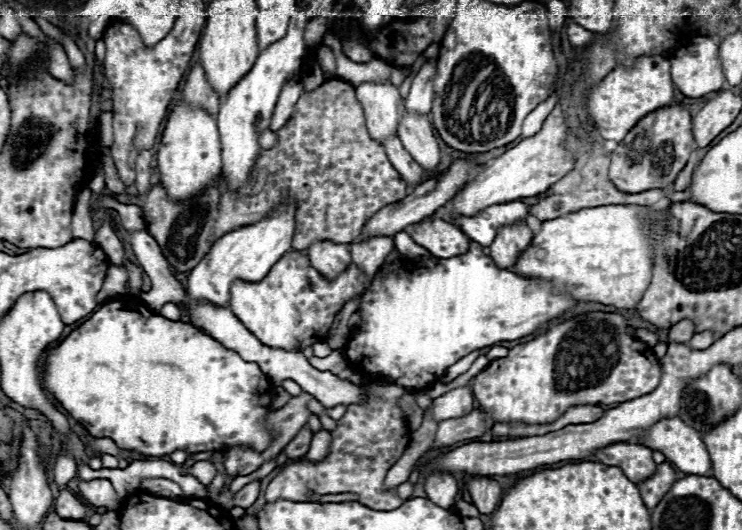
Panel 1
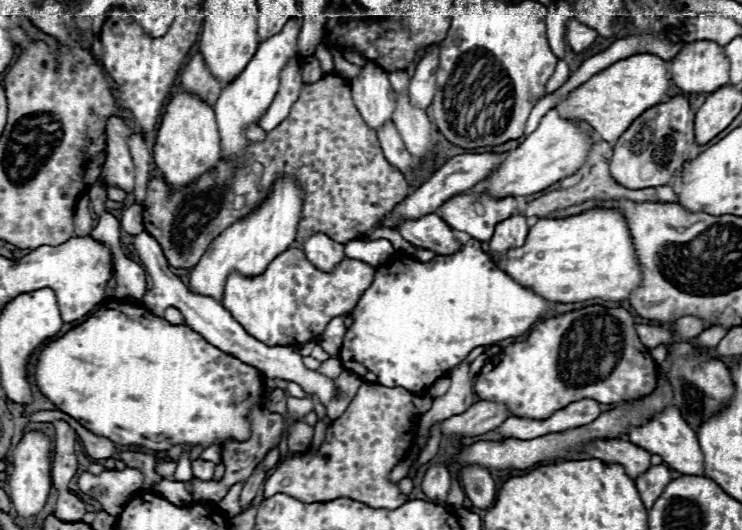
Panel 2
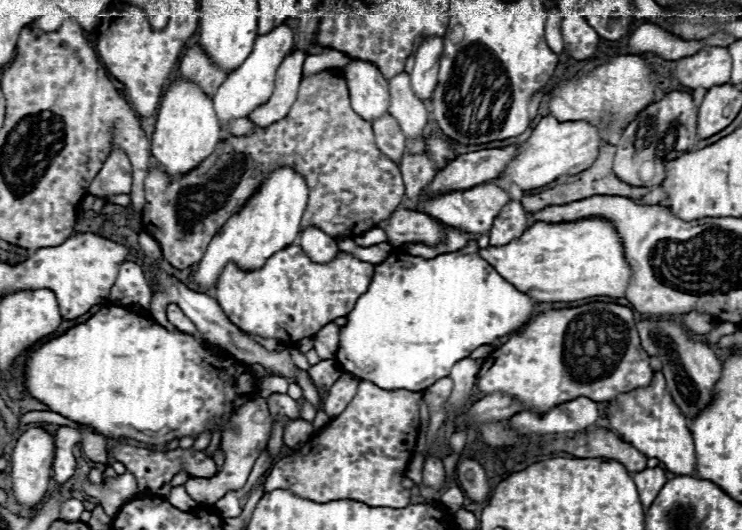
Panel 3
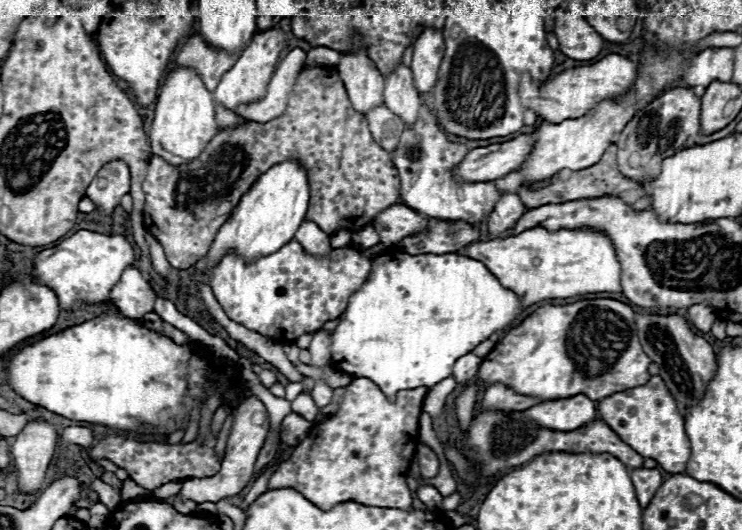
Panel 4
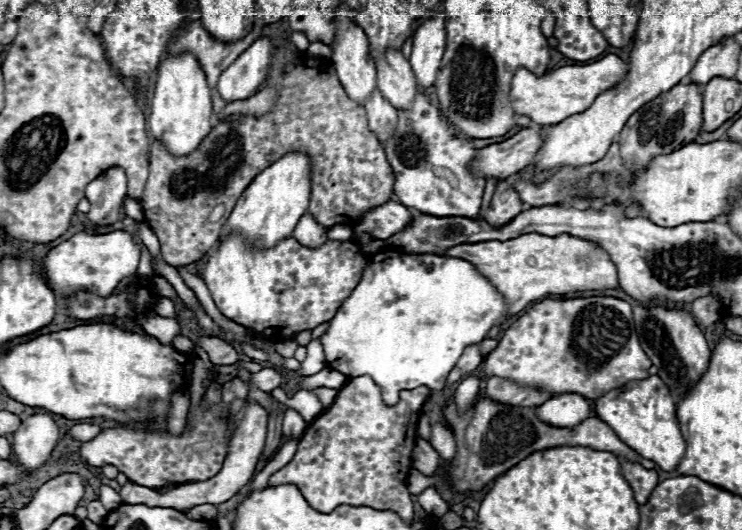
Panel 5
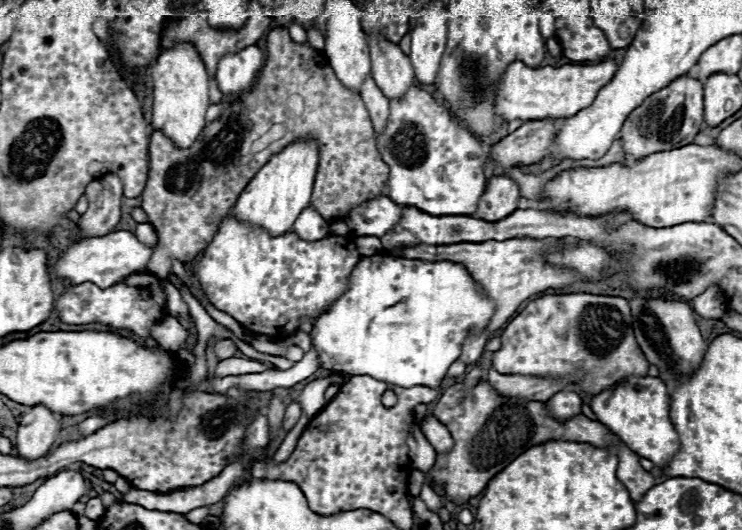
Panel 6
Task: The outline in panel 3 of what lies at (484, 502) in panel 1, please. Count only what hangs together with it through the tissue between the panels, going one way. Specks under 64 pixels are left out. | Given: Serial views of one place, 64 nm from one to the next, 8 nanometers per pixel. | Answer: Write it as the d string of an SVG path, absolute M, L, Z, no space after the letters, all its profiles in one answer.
M460 458L456 464L456 474L458 474L458 482L464 488L464 492L476 500L476 502L484 502L488 500L488 480L486 480L486 472L484 468L476 462L476 460L468 460L468 458Z

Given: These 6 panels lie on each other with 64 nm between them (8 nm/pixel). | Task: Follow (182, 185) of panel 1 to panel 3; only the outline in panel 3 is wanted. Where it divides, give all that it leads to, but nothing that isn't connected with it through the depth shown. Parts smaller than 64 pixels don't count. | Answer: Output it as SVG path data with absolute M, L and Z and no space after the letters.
M176 78L164 90L160 98L156 128L152 134L152 154L170 174L186 174L202 162L202 158L214 152L220 140L220 124L212 106L210 96L206 96L196 82L186 78Z

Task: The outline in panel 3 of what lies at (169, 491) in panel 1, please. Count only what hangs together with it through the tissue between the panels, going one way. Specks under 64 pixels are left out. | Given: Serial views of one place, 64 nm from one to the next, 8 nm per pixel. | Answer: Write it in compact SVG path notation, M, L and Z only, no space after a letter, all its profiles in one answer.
M178 486L178 488L174 488L172 492L170 492L170 496L168 496L168 502L172 504L172 506L176 506L178 510L182 510L182 512L188 512L188 510L194 510L198 504L186 494L186 490L182 488L182 486Z

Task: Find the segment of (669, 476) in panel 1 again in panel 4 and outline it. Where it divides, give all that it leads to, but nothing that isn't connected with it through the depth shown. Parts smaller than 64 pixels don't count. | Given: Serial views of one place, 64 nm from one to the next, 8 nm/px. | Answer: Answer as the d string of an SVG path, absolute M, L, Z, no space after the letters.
M634 468L634 472L630 472L630 478L632 478L632 484L634 484L634 490L636 490L636 498L640 502L642 508L646 508L652 500L652 496L656 494L658 486L662 484L662 476L660 476L660 470L658 468Z

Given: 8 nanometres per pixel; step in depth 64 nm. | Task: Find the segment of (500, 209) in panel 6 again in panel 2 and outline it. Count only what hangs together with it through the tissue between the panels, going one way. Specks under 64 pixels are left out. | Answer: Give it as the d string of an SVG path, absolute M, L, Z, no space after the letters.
M512 214L510 218L502 220L494 228L494 236L490 240L490 252L500 252L504 254L506 250L514 246L522 246L528 234L528 224L524 214Z

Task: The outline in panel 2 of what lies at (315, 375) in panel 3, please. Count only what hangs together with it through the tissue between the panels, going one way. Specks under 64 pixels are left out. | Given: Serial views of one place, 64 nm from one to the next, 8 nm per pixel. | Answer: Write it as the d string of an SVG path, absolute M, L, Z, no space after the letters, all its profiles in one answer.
M328 358L328 360L324 360L324 364L320 364L320 368L316 372L320 372L320 374L334 380L344 372L344 366L338 362L338 358Z

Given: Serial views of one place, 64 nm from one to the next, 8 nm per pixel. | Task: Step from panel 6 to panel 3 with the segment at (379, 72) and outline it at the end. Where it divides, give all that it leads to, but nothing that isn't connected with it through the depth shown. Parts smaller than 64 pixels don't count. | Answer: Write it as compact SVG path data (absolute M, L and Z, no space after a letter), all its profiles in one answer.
M400 72L388 80L390 108L388 112L398 120L408 138L418 138L428 122L424 102L416 98L410 86L410 74Z

